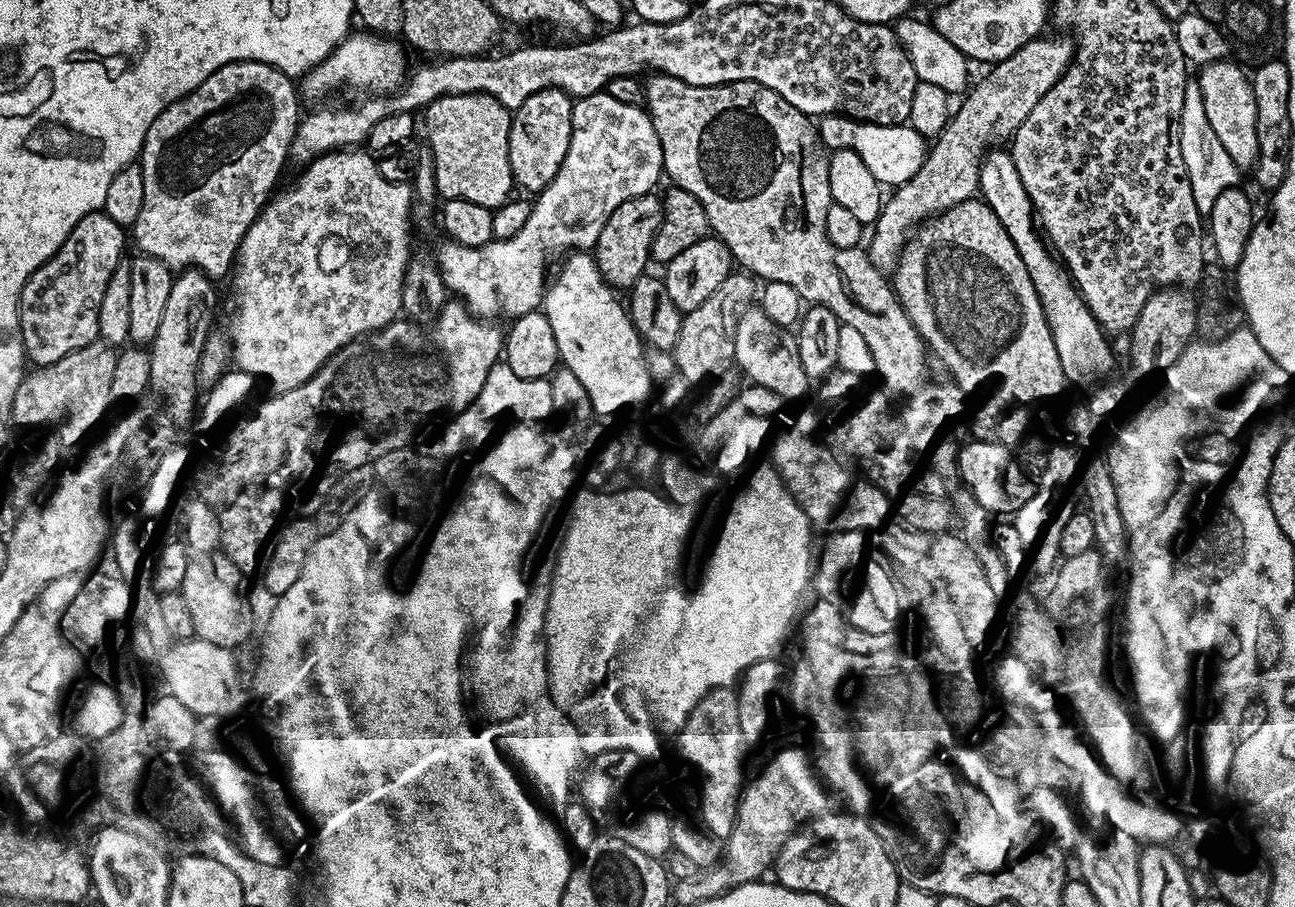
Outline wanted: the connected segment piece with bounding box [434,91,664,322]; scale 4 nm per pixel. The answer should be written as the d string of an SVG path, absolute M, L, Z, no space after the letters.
M606 91L602 92L596 92L593 96L581 96L579 99L573 103L572 106L572 137L570 138L570 146L566 150L566 158L562 162L560 169L556 174L554 174L554 178L544 187L543 190L541 190L538 195L535 197L533 206L532 206L532 213L530 214L530 218L526 222L526 226L522 226L522 230L518 230L518 234L514 234L514 238L510 238L509 240L498 240L493 238L490 243L483 244L482 246L462 246L461 244L454 244L451 242L444 242L444 245L441 246L440 249L435 249L434 252L434 259L436 261L436 266L440 271L440 277L444 280L444 287L447 289L449 293L452 292L454 295L453 297L459 298L464 307L468 309L469 312L472 313L473 316L482 319L487 320L489 322L495 321L497 318L495 316L508 316L507 318L515 318L518 316L521 316L522 314L526 314L527 312L535 312L537 309L541 307L542 301L544 299L544 294L546 291L546 276L544 280L544 259L547 258L547 256L556 256L559 254L559 252L564 252L563 254L571 253L573 250L592 250L595 249L596 243L598 242L598 234L602 234L602 226L606 226L606 218L610 218L610 214L614 214L614 210L618 210L618 206L622 206L622 202L626 202L630 198L634 198L635 196L646 196L649 195L653 191L652 188L655 186L656 183L659 182L660 176L662 180L662 173L664 172L664 159L662 158L662 146L658 142L658 134L654 130L654 126L652 125L652 119L648 117L647 111L639 103L634 104L627 104L626 102L620 102L617 98L614 98L610 95L610 93Z

